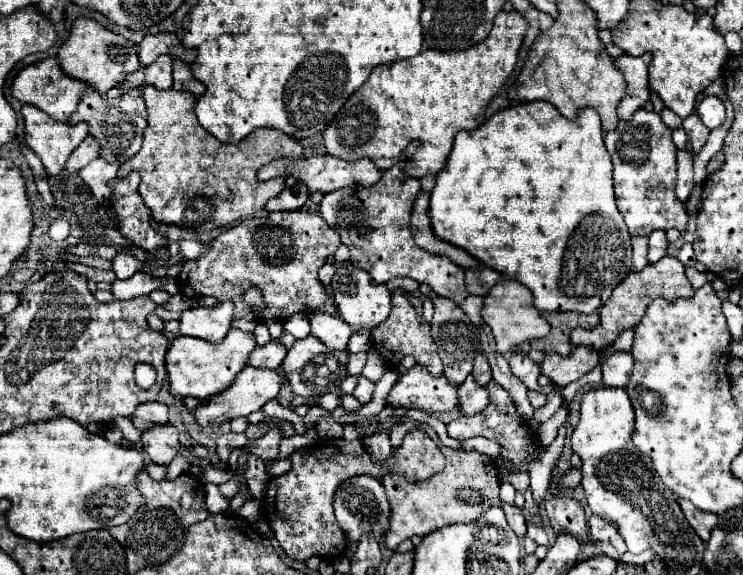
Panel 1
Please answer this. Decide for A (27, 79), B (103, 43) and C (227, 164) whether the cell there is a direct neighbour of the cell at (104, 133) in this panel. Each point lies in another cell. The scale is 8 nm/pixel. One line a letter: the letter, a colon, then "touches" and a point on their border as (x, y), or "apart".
A: touches (77, 103)
B: touches (96, 91)
C: touches (144, 127)

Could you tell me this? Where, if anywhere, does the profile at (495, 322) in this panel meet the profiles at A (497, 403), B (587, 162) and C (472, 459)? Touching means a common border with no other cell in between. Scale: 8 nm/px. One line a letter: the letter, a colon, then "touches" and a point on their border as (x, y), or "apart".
A: apart
B: touches (527, 289)
C: apart

